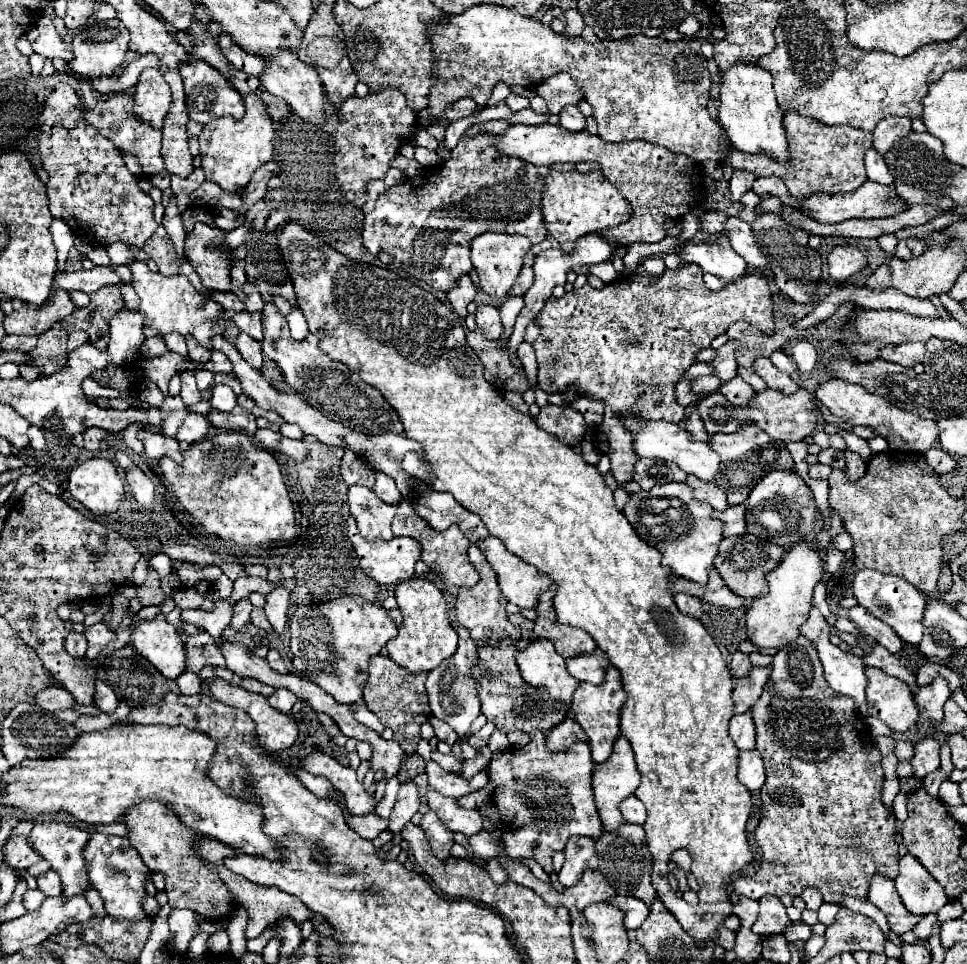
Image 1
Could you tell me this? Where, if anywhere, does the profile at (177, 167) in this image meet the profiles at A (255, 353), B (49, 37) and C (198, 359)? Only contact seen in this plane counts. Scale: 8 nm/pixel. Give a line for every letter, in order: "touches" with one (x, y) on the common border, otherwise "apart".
A: apart
B: apart
C: apart

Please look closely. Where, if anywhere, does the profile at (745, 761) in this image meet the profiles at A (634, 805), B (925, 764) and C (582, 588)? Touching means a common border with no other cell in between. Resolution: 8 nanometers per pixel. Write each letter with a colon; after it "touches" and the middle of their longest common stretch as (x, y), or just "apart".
A: apart
B: apart
C: touches (737, 775)

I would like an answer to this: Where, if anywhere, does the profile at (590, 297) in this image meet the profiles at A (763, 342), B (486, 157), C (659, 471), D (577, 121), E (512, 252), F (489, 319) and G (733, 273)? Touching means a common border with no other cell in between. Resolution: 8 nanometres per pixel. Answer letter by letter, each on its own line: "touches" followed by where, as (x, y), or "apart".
A: touches (750, 325)
B: apart
C: touches (632, 469)
D: apart
E: apart
F: apart
G: touches (738, 280)

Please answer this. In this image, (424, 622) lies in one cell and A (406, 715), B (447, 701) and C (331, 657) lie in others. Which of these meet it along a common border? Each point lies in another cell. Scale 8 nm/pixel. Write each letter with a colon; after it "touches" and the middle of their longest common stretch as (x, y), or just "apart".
A: touches (404, 667)
B: touches (444, 660)
C: touches (393, 637)

